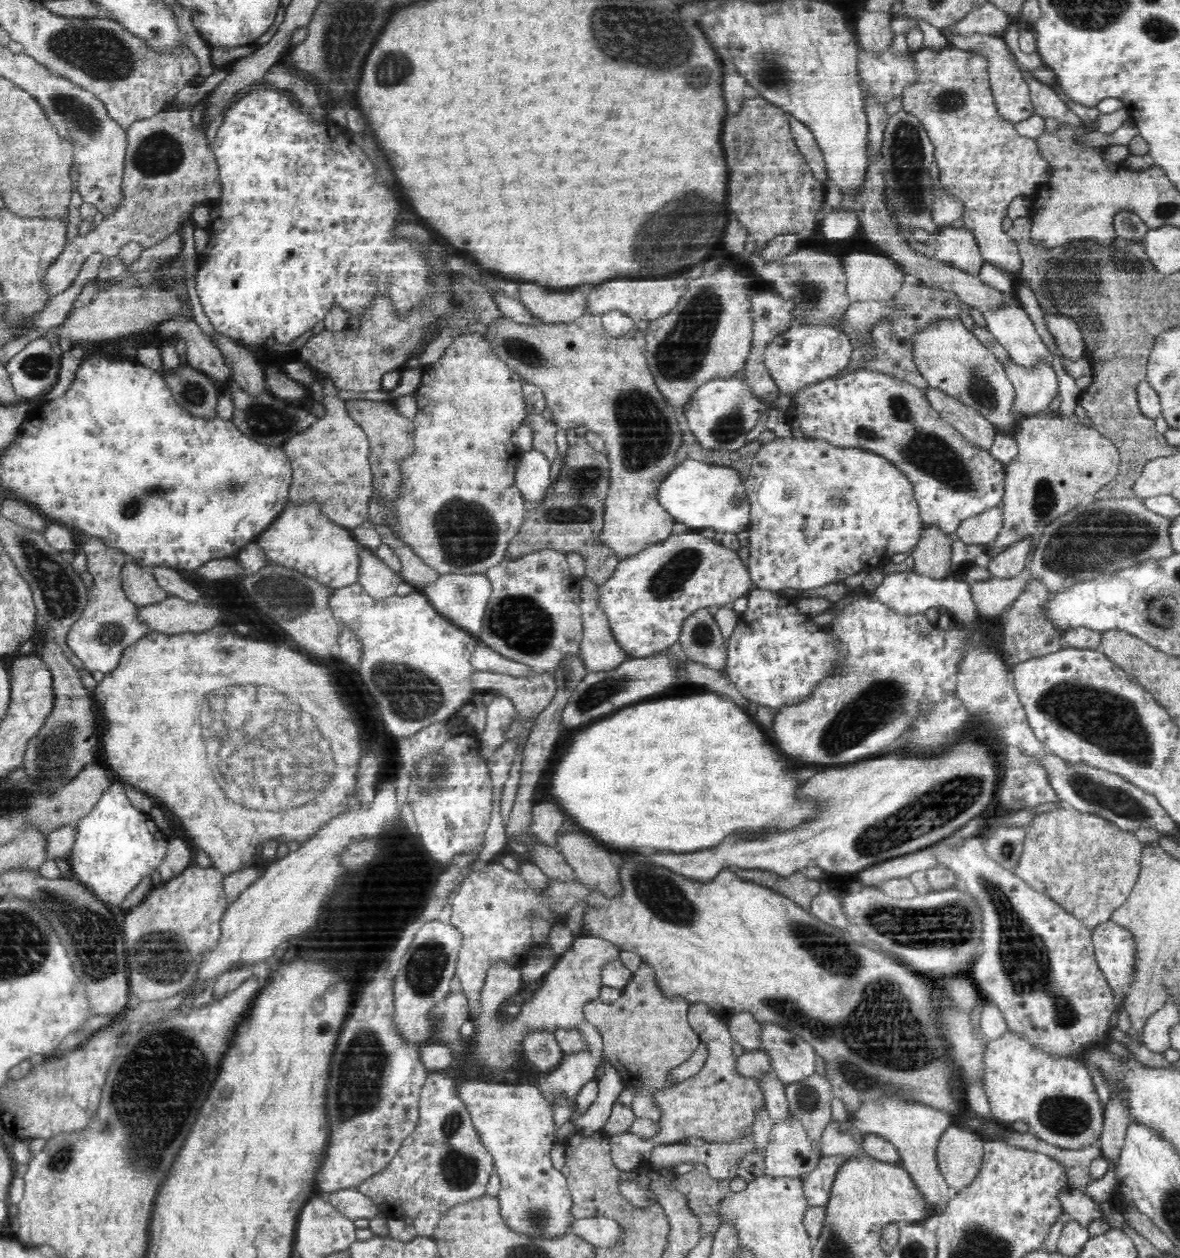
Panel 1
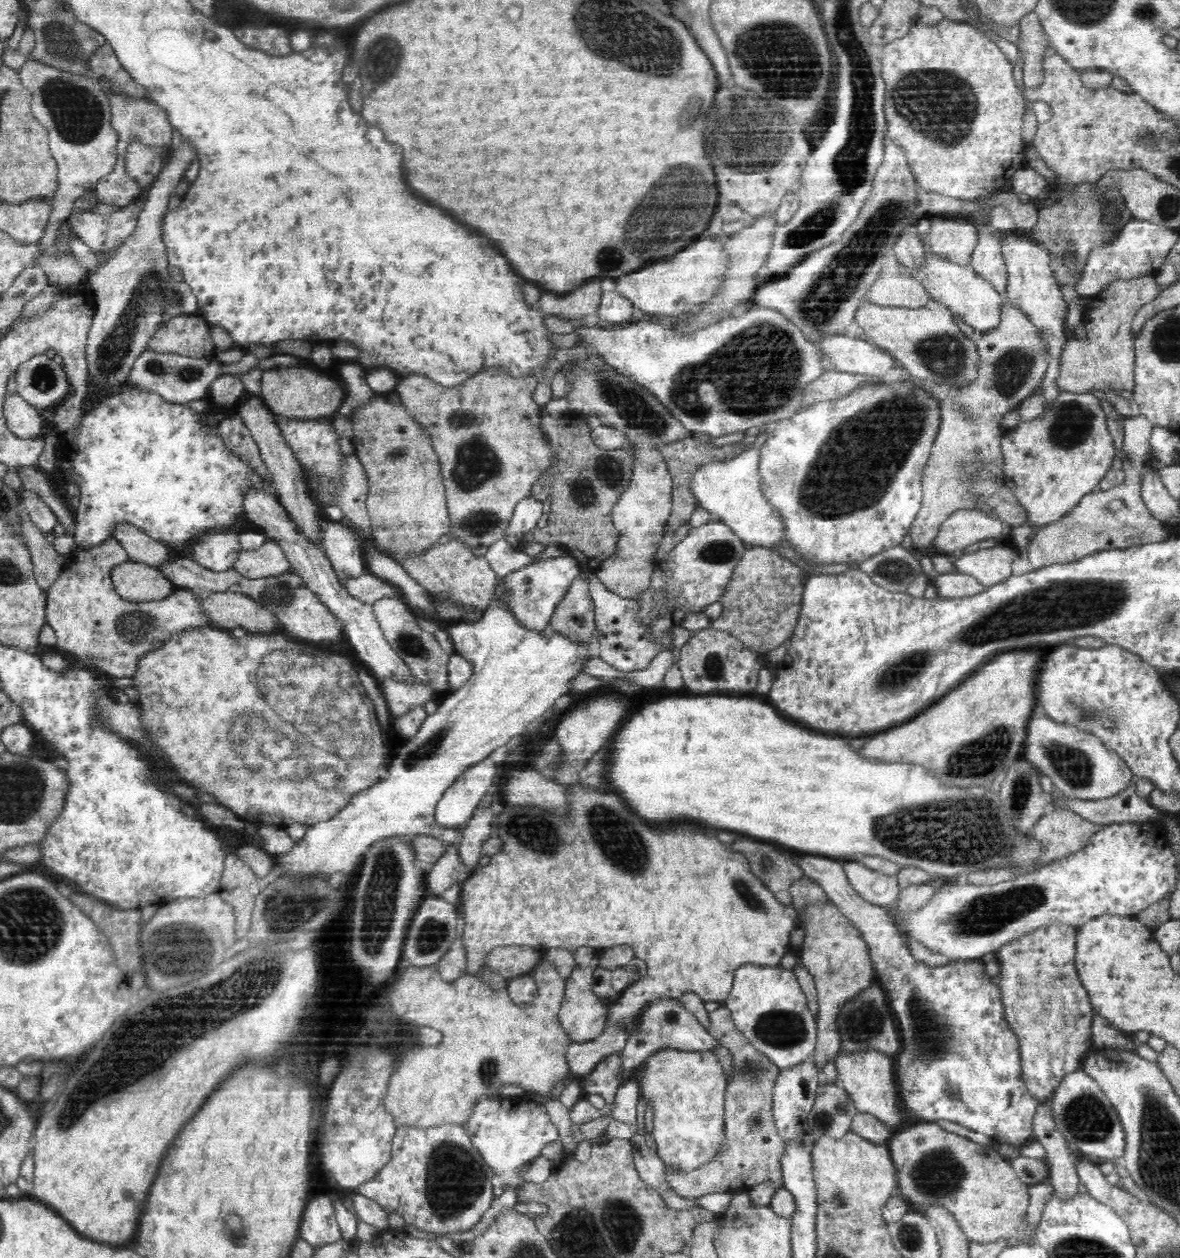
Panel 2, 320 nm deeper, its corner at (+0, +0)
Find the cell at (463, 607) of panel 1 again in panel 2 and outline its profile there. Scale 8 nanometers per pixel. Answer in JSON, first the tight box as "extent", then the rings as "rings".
{"extent":[340,570,401,605],"rings":[[[367,570],[362,575],[351,579],[340,579],[344,588],[350,592],[356,600],[362,600],[366,604],[372,605],[376,600],[383,598],[401,598],[399,590],[390,583],[374,576]]]}

